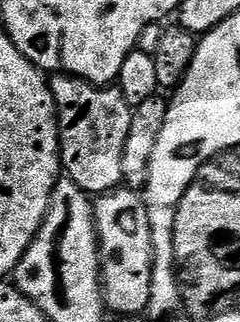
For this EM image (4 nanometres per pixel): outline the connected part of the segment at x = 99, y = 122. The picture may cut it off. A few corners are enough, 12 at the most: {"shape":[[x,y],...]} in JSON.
{"shape":[[50,79],[66,177],[123,186],[132,106],[114,85]]}

